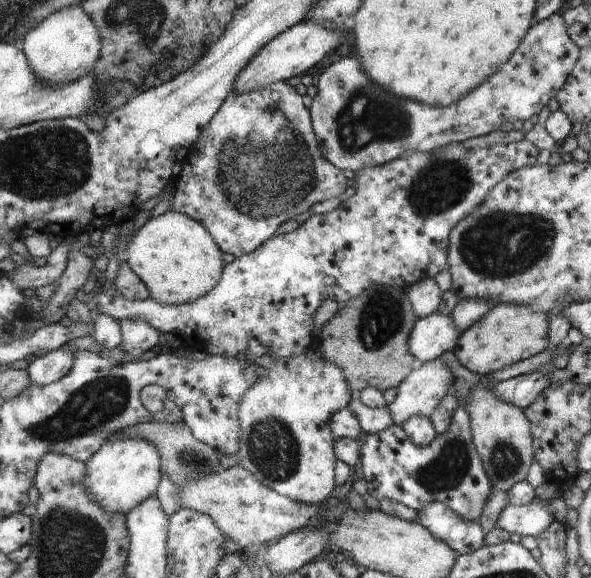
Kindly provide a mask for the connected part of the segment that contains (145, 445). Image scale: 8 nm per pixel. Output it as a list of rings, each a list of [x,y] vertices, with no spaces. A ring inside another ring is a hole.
[[[110,436],[85,463],[85,488],[105,510],[126,514],[157,495],[163,478],[160,468],[161,459],[154,444],[139,438]]]

